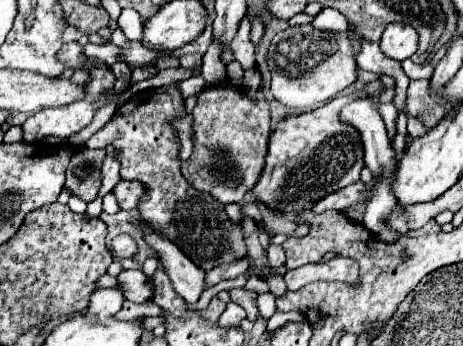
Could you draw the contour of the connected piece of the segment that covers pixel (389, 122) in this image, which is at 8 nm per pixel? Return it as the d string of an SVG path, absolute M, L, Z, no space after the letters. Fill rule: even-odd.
M393 102L380 104L378 111L385 123L389 141L392 142L396 133L395 119L398 116L398 111Z

